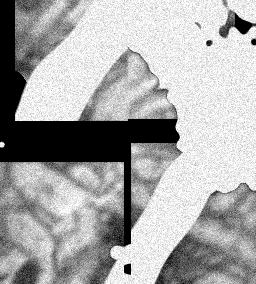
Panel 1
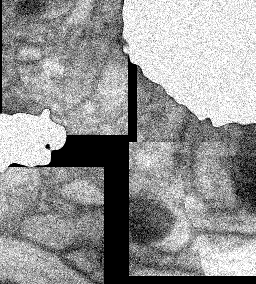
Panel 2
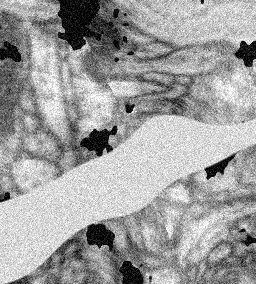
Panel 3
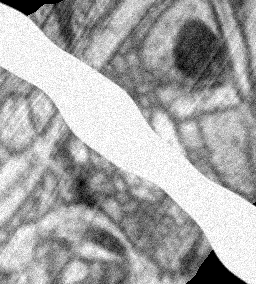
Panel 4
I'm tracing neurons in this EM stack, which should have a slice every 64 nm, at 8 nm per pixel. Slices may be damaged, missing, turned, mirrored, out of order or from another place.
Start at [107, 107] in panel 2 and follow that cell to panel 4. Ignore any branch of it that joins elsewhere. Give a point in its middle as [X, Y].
[26, 247]

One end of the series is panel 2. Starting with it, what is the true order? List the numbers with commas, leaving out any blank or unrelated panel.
2, 3, 4, 1

